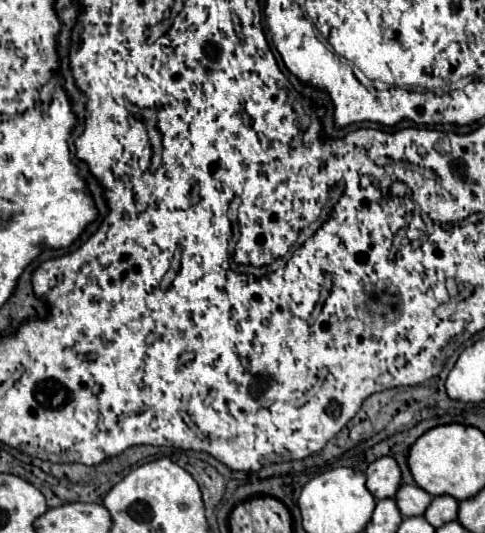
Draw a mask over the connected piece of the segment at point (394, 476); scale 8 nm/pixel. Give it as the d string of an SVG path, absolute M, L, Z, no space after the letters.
M380 457L368 465L366 477L368 477L368 483L366 483L368 491L376 499L386 499L386 497L396 495L402 473L400 473L398 463L392 457Z

